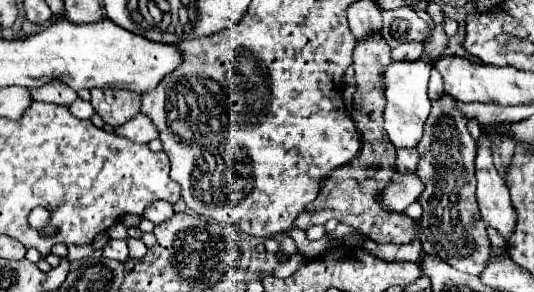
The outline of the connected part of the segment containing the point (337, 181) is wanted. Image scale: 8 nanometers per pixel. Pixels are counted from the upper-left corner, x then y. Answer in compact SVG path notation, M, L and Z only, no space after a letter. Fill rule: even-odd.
M368 37L366 41L360 41L354 49L354 71L356 71L356 93L352 103L352 119L360 131L362 147L360 153L352 159L350 165L344 165L340 169L334 169L332 175L324 181L318 197L296 217L294 227L306 231L312 225L326 223L328 219L336 217L340 223L354 227L356 231L362 231L376 243L410 243L416 237L416 221L402 215L402 213L384 213L376 201L376 193L388 185L390 177L396 171L396 149L388 141L388 135L384 133L384 121L382 113L386 107L386 95L384 95L384 83L382 75L388 67L390 59L390 47L382 37Z

